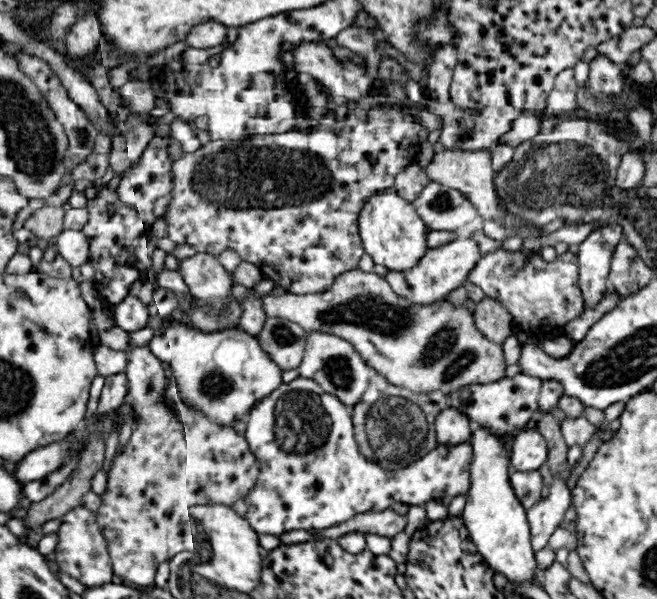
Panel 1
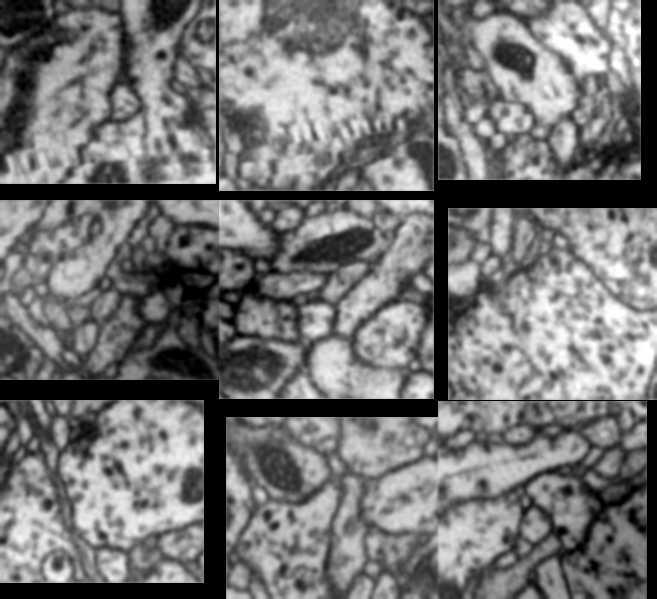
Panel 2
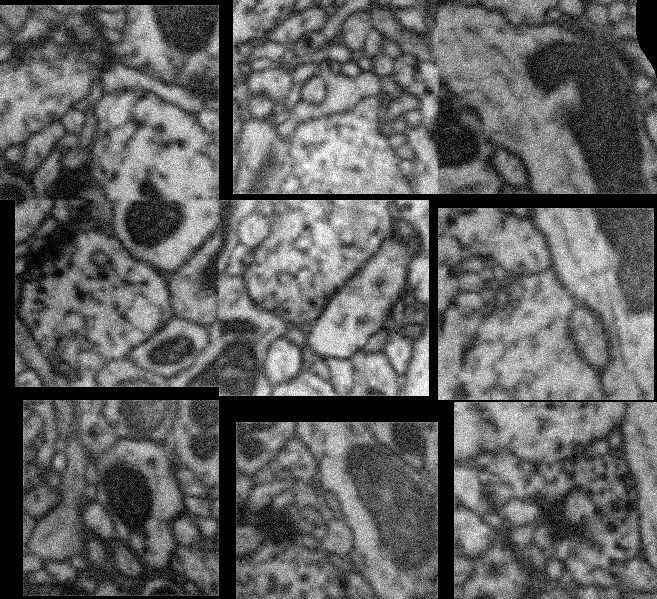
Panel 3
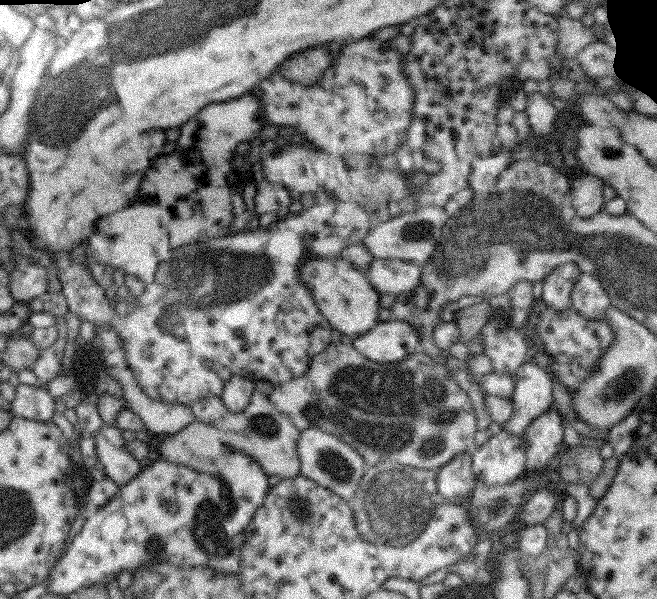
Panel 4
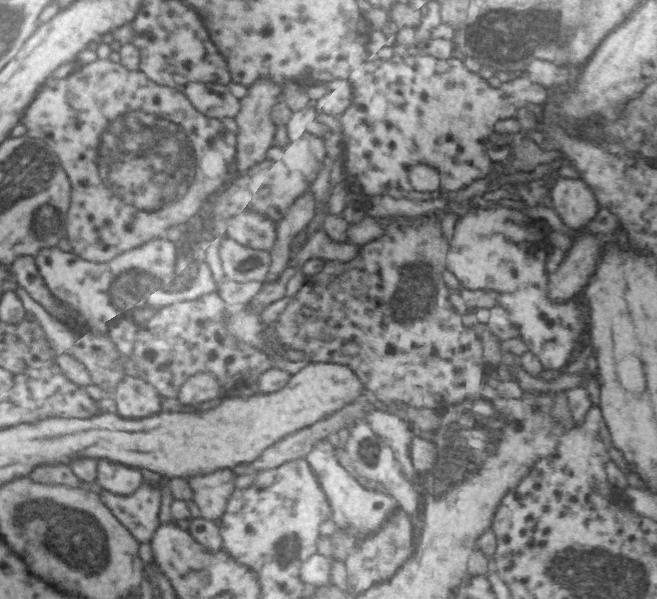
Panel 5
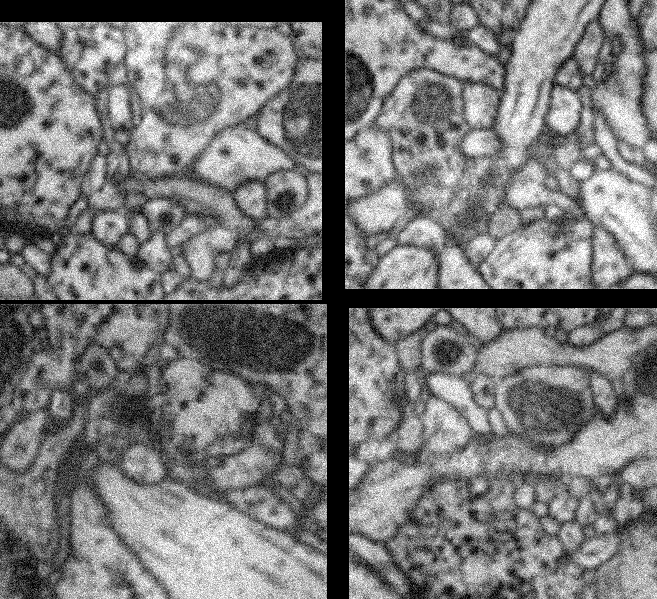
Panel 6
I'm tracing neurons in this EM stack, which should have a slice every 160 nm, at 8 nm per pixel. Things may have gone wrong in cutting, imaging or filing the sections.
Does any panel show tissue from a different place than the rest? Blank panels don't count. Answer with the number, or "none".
none

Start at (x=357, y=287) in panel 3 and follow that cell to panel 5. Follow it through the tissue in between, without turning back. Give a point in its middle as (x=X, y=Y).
(x=177, y=444)

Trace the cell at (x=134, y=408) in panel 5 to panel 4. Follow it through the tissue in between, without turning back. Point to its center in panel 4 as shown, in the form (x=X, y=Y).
(x=455, y=481)

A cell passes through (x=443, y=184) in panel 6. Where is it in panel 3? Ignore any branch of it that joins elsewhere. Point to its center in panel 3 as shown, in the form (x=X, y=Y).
(x=135, y=406)

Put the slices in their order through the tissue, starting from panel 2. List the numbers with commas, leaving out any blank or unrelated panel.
2, 3, 4, 1, 6, 5

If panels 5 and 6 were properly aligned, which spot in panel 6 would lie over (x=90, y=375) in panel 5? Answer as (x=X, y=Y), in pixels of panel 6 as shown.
(x=469, y=47)

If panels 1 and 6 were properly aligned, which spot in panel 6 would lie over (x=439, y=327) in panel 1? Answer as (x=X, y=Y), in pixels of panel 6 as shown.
(x=454, y=210)

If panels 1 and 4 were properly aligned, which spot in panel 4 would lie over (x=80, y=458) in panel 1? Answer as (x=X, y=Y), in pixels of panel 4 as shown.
(x=81, y=573)

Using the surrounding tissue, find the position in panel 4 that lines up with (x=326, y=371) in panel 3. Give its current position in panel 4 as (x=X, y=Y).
(x=370, y=296)

